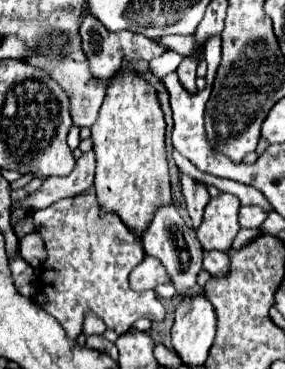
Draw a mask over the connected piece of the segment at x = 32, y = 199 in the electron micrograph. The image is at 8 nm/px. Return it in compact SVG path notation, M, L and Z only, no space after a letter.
M94 151L82 153L82 157L76 161L76 167L66 177L48 177L42 187L34 193L30 193L20 207L26 211L38 211L44 209L64 197L76 197L84 191L88 191L94 183L94 169L96 169L96 157Z

